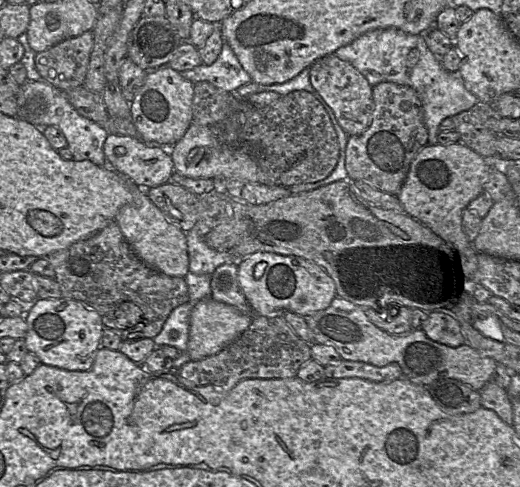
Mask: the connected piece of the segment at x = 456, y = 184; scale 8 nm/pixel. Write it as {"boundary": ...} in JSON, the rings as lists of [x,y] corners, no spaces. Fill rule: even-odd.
{"boundary":[[[463,143],[427,145],[412,161],[397,197],[405,214],[462,252],[472,245],[462,228],[462,213],[473,199],[484,192],[490,169],[490,161]]]}

